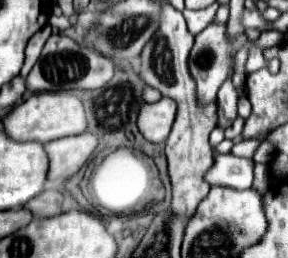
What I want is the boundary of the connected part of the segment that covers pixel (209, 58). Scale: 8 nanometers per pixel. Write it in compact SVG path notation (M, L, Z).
M210 23L200 35L196 35L196 41L194 41L194 47L190 51L190 59L188 59L188 65L190 65L190 71L192 71L192 77L196 79L196 85L198 85L198 95L200 95L200 101L202 103L208 103L208 101L214 101L216 99L216 93L218 89L222 87L222 83L228 79L230 71L232 71L232 61L236 57L236 53L248 43L248 37L244 33L236 35L236 37L230 37L226 33L226 25L216 25L216 23Z

